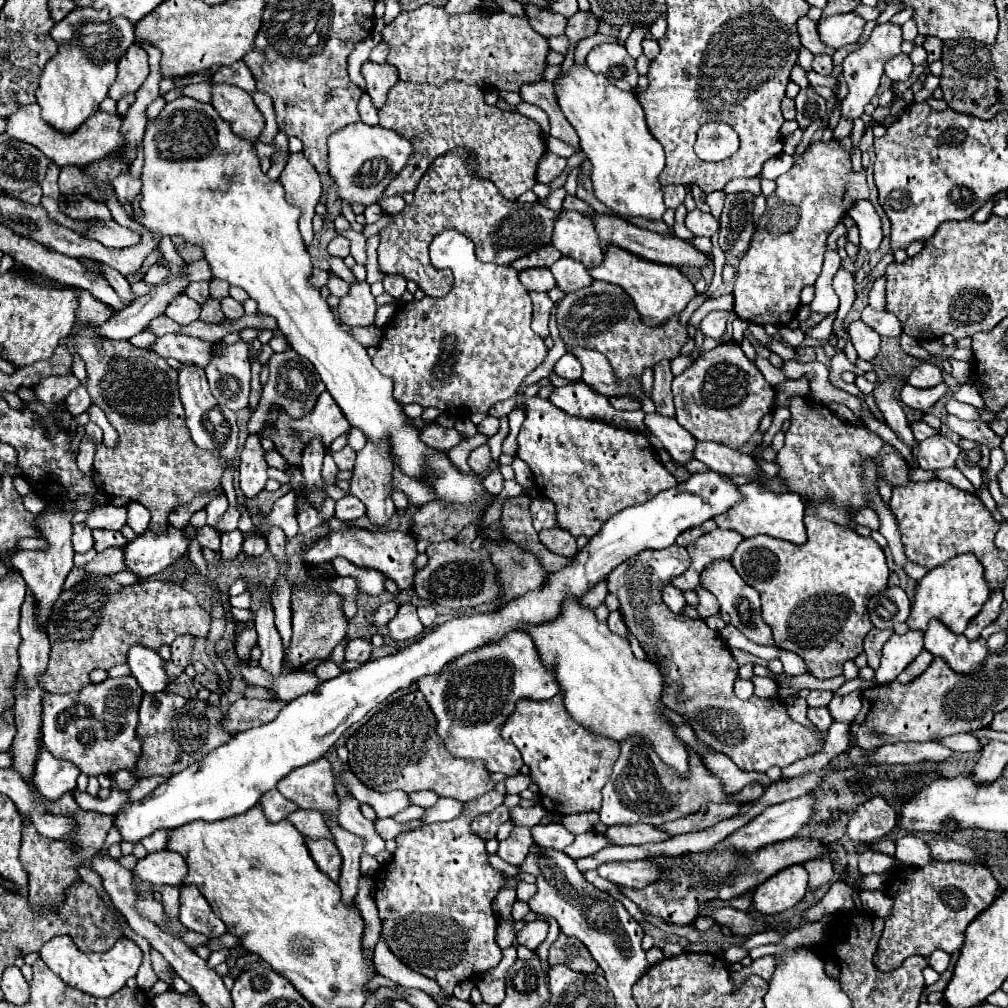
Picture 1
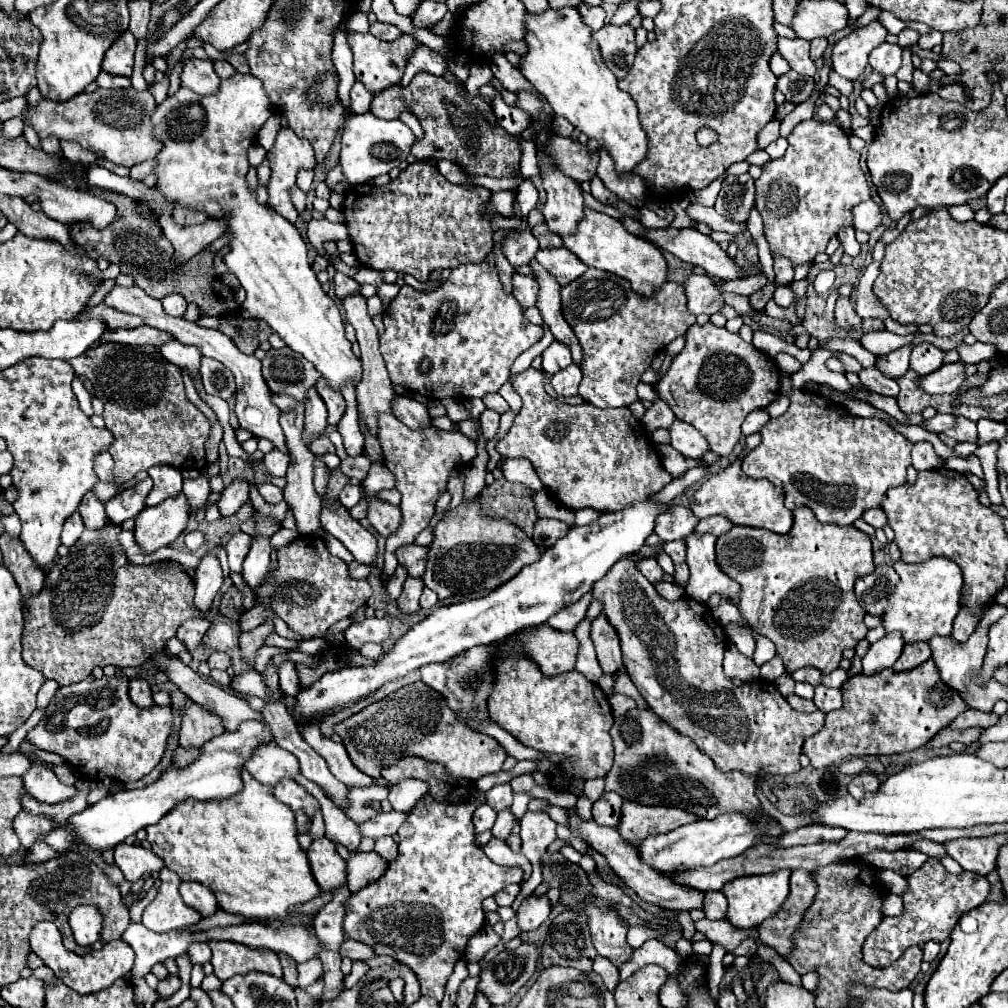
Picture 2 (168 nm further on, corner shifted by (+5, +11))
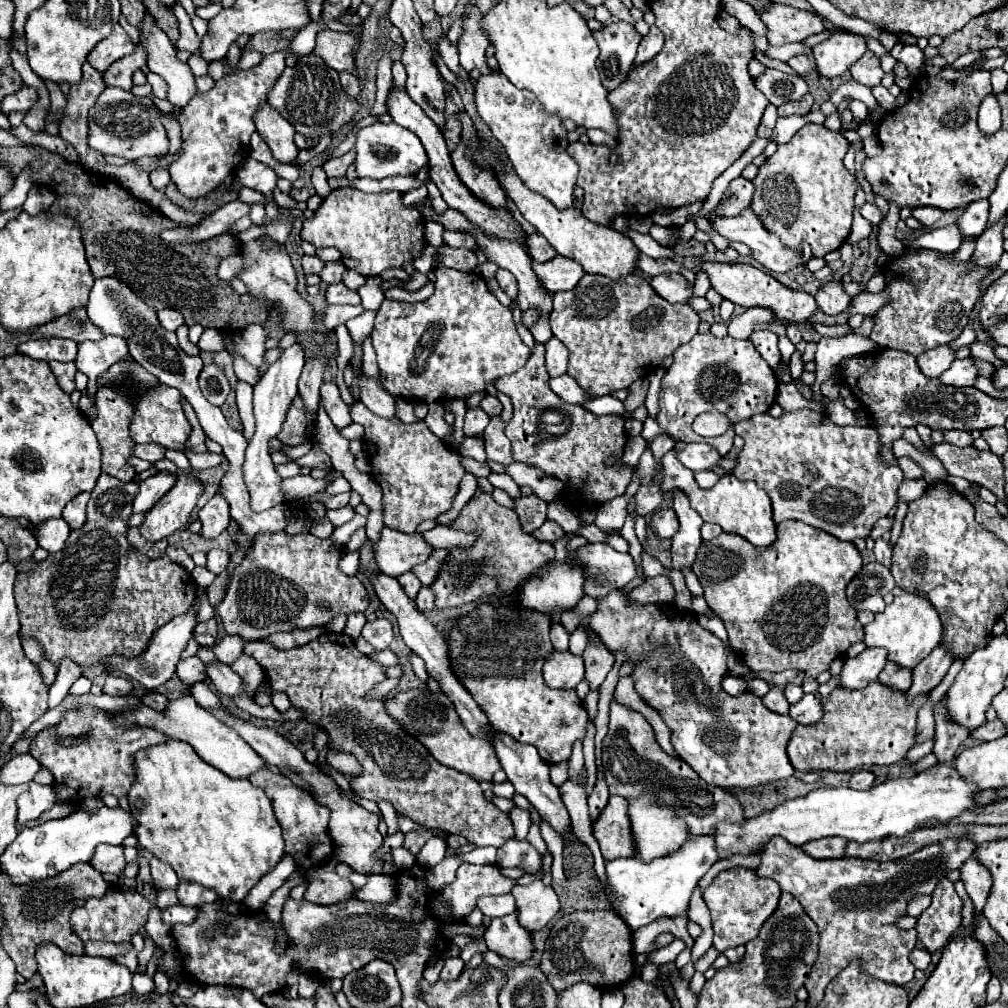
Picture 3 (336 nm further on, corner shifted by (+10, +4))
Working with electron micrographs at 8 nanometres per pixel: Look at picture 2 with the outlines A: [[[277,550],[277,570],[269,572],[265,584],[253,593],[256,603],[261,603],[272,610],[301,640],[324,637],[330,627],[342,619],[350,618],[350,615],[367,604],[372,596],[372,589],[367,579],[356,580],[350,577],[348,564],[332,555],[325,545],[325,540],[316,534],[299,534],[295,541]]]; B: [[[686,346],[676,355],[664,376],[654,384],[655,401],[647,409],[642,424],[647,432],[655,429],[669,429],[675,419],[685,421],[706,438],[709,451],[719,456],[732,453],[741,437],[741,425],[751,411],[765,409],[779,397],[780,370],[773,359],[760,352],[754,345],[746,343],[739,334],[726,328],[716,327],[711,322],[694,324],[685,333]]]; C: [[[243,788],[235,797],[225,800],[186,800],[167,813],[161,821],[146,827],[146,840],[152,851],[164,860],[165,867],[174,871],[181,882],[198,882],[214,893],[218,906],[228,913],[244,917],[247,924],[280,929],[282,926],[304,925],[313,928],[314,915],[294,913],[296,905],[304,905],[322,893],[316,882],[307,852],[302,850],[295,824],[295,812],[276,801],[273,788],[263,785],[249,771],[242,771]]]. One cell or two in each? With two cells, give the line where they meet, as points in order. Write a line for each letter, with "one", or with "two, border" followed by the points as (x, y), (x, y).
A: one
B: two, border (656, 394), (667, 403), (676, 418)
C: one

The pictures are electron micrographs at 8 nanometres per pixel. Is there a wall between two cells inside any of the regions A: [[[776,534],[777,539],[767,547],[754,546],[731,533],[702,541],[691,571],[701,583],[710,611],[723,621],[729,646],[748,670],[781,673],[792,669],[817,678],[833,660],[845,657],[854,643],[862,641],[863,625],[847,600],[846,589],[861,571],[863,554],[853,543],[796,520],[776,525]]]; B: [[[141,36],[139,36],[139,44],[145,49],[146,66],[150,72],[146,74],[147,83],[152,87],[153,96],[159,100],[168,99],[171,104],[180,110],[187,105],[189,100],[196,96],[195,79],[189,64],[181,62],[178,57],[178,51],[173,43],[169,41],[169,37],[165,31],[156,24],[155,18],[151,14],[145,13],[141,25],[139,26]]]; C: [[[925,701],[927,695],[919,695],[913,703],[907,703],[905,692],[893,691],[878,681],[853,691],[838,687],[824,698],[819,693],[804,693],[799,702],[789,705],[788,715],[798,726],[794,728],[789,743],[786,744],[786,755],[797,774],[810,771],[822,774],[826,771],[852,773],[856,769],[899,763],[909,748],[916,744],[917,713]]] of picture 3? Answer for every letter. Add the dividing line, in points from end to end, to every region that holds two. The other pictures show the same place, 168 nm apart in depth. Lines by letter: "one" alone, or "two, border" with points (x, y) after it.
A: one
B: two, border (150, 71), (162, 77), (167, 87), (168, 98)
C: two, border (822, 698), (819, 701), (821, 706), (820, 717), (812, 724), (798, 725)

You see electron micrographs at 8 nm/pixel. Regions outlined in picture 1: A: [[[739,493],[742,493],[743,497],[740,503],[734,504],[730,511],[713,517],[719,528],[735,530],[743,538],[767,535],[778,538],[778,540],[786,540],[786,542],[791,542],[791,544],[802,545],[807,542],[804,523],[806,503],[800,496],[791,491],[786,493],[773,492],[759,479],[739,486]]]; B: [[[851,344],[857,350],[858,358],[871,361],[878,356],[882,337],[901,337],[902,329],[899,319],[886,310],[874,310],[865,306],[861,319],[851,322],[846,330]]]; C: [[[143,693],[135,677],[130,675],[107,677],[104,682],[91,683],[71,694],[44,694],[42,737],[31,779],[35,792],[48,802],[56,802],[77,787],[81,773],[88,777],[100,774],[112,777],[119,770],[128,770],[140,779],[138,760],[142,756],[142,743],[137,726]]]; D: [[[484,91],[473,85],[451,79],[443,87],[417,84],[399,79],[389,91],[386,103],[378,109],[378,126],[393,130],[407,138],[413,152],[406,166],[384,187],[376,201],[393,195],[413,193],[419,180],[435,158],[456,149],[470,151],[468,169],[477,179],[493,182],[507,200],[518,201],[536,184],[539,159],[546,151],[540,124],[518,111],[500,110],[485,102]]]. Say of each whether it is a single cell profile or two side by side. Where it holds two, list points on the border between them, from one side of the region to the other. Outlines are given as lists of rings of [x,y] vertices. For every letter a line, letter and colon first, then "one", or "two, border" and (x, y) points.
A: one
B: two, border (860, 319), (871, 327), (881, 337)
C: two, border (41, 743), (58, 759), (67, 759), (74, 763), (81, 772)
D: one

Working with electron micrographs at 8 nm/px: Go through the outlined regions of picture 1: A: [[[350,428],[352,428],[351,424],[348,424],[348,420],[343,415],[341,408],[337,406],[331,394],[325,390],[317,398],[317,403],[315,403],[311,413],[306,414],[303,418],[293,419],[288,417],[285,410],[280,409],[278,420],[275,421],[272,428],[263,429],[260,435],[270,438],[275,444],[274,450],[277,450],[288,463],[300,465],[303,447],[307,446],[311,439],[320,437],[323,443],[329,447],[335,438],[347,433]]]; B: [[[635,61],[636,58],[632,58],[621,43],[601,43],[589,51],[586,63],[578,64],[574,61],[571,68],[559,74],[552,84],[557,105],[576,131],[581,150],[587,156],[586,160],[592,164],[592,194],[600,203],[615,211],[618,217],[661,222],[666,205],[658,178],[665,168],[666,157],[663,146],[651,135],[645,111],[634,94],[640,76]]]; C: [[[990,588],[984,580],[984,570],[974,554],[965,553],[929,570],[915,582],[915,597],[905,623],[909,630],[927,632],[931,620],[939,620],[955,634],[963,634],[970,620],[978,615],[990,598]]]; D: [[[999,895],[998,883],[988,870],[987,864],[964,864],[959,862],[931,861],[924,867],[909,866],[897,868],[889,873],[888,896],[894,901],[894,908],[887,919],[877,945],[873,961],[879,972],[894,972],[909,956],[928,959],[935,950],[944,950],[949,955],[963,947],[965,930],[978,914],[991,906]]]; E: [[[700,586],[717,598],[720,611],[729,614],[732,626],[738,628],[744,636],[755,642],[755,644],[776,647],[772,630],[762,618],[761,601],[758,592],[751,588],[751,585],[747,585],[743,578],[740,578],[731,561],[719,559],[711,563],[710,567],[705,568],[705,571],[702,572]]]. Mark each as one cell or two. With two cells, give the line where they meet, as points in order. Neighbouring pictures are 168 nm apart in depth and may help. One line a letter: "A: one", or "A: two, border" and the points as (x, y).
A: one
B: two, border (586, 62), (586, 65), (591, 70), (601, 72), (621, 89), (633, 92)
C: one
D: one
E: one

